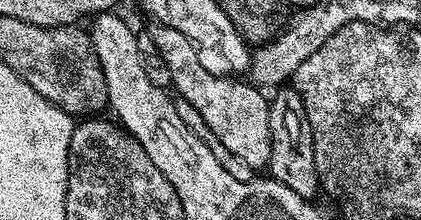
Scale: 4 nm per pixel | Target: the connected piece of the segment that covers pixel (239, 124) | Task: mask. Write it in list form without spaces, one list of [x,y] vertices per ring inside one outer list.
[[[159,23],[151,27],[152,45],[160,52],[178,96],[186,99],[186,103],[192,104],[198,115],[206,119],[206,127],[210,127],[210,131],[218,135],[218,143],[222,143],[222,147],[227,147],[233,155],[238,155],[242,163],[250,163],[253,171],[263,170],[270,159],[272,146],[269,98],[263,97],[260,94],[263,92],[247,80],[244,82],[244,79],[237,79],[235,76],[219,77],[206,71],[206,67],[198,63],[196,48],[190,43],[190,39],[186,39],[186,35],[182,35],[182,31],[174,31],[174,27]]]

